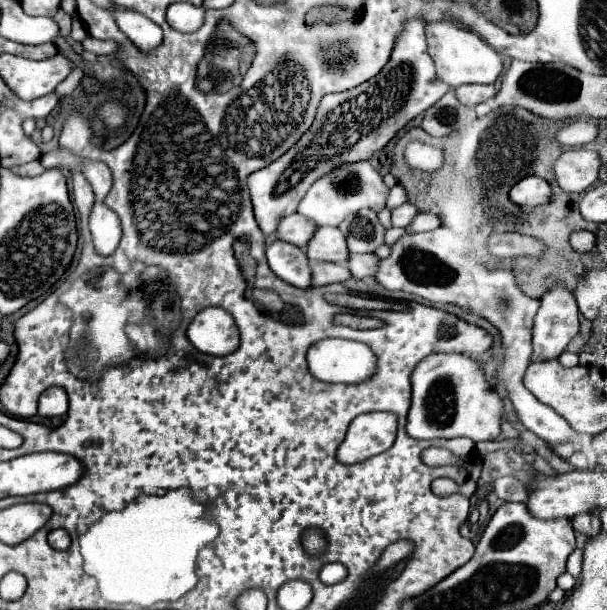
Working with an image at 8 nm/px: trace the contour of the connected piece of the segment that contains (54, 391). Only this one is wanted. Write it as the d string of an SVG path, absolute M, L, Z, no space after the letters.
M51 387L43 391L39 399L39 415L57 417L57 415L65 415L67 409L69 409L69 397L63 387Z

